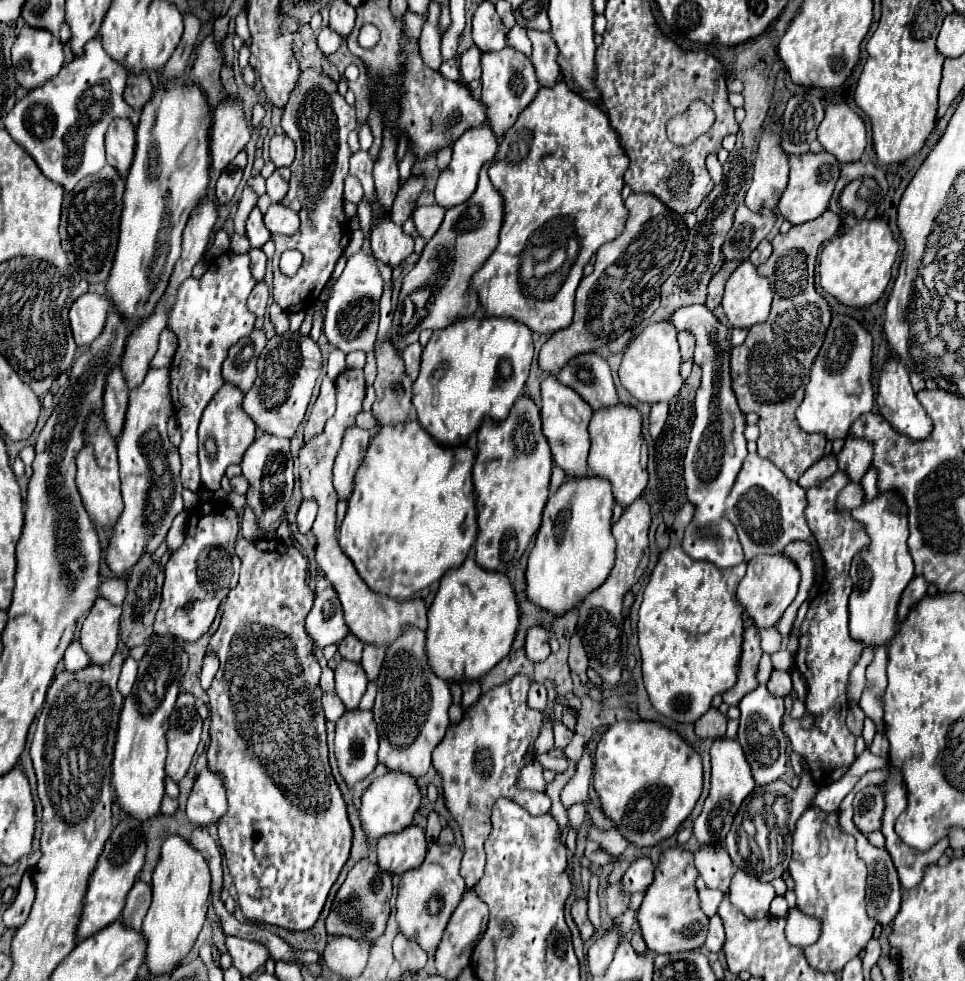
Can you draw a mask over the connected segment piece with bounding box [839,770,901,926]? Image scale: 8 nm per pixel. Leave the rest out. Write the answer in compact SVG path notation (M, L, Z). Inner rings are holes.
M873 770L869 774L865 774L857 784L855 788L843 798L841 806L839 806L839 826L845 830L845 834L851 834L855 840L857 840L857 852L859 852L859 858L863 858L867 862L867 868L869 868L869 878L867 878L867 914L871 918L875 918L881 926L887 926L891 924L891 920L895 918L895 914L899 912L899 904L901 904L901 884L899 884L899 878L897 878L897 870L891 862L891 856L887 854L885 848L875 848L869 844L869 840L857 830L853 828L853 820L851 820L851 802L853 802L853 796L855 792L859 792L861 788L865 788L867 784L883 784L885 782L885 770Z

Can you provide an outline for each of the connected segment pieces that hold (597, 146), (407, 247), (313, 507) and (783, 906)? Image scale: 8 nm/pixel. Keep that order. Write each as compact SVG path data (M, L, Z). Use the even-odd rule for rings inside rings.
M565 82L537 92L535 100L505 134L497 162L489 166L489 178L505 198L505 214L497 250L471 280L471 290L477 292L485 316L511 316L541 334L553 334L571 324L575 290L583 278L585 264L605 242L617 238L625 228L627 208L621 198L621 188L627 164L629 160L619 144L617 132L611 128L599 104L575 94ZM525 262L533 266L531 272L539 270L539 282L521 282L521 266Z
M383 216L373 230L371 250L375 260L397 268L413 254L413 238L403 234L401 226L397 226L389 216Z
M307 498L301 502L301 508L297 512L297 526L299 526L299 532L305 534L311 530L313 522L315 522L315 516L317 516L317 502L313 498Z
M777 896L777 898L771 902L771 914L781 916L781 918L787 918L787 910L789 910L789 906L787 906L785 896Z

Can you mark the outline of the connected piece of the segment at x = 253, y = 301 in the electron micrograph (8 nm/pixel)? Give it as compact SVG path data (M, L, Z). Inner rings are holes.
M257 282L247 300L247 306L255 316L263 316L267 310L267 304L269 304L269 288L265 282Z

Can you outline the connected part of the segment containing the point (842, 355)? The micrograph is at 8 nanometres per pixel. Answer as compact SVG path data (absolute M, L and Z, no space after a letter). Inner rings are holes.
M833 314L823 346L813 362L805 398L795 412L799 428L807 434L823 434L827 440L847 438L851 424L873 410L875 392L871 386L871 334L851 316Z

